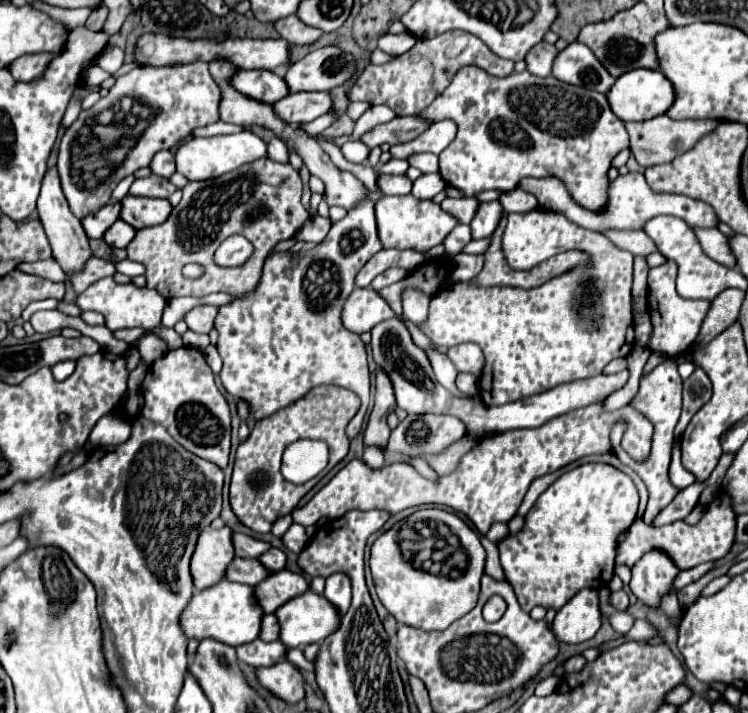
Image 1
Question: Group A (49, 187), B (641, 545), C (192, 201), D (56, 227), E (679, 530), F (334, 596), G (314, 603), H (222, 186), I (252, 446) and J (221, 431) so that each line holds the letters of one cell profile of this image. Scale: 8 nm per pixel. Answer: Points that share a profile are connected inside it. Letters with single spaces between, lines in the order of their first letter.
A D
B E
C H
F
G
I
J

